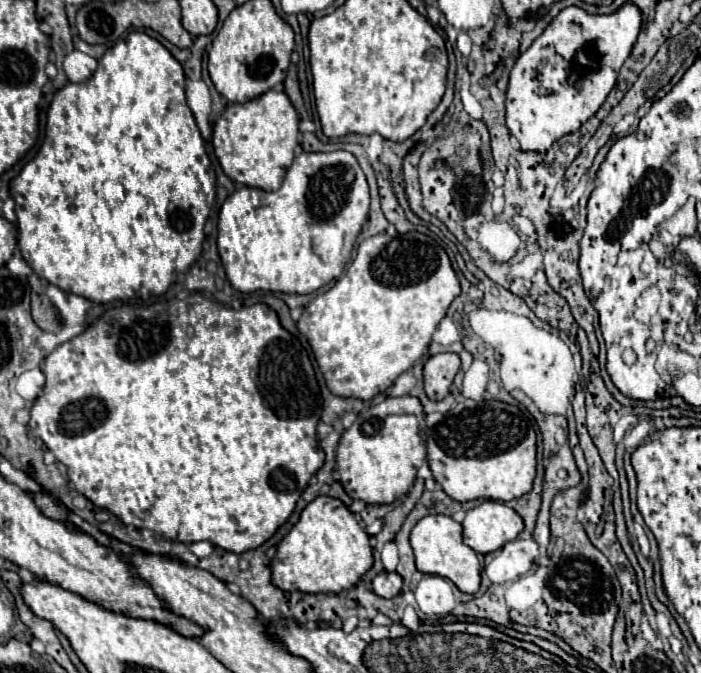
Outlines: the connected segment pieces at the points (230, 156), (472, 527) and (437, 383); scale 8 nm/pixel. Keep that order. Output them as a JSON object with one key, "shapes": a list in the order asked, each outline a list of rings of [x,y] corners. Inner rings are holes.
{"shapes":[[[[268,90],[248,102],[228,104],[212,132],[214,152],[226,176],[244,186],[276,190],[294,160],[300,136],[298,122],[298,112],[284,92]]],[[[486,500],[468,510],[462,526],[464,544],[480,554],[500,550],[524,530],[524,522],[516,510],[496,500]]],[[[442,352],[428,358],[424,364],[424,388],[430,400],[442,400],[448,396],[458,368],[460,358],[454,352]]]]}

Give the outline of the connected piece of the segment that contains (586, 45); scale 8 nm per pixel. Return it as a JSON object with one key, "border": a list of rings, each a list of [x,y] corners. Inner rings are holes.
{"border":[[[624,2],[612,14],[588,14],[568,6],[552,18],[532,46],[516,60],[506,96],[506,126],[522,150],[546,152],[554,140],[576,132],[604,104],[618,70],[630,56],[642,28],[642,12]]]}

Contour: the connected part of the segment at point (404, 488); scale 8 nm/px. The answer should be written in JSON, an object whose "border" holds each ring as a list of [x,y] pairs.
{"border":[[[388,396],[384,402],[374,404],[368,410],[360,412],[356,422],[348,430],[344,430],[338,450],[336,450],[336,470],[340,472],[340,482],[350,498],[362,500],[366,504],[392,504],[396,498],[404,496],[410,490],[418,468],[426,460],[426,442],[424,442],[422,426],[416,414],[424,414],[418,398],[414,396],[390,398]]]}

